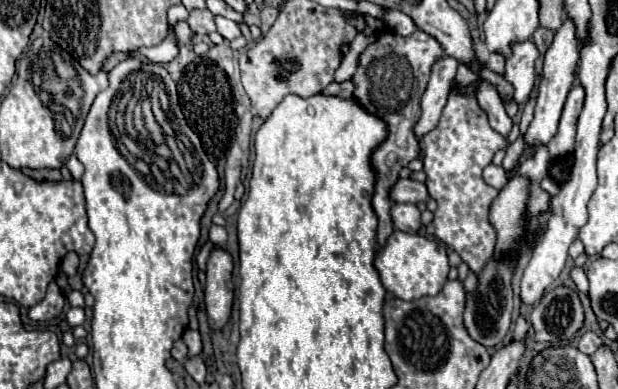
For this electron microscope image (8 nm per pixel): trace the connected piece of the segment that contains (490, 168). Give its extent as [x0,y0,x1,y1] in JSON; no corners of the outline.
[483,163,507,189]

